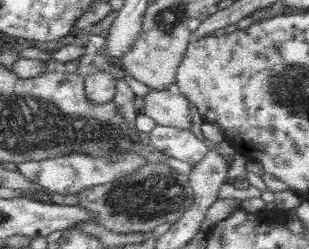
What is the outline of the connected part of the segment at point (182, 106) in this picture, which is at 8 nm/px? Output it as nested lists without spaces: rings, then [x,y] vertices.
[[[151,88],[144,99],[146,115],[153,118],[156,125],[172,126],[180,129],[188,129],[192,123],[190,115],[190,101],[177,89]]]

